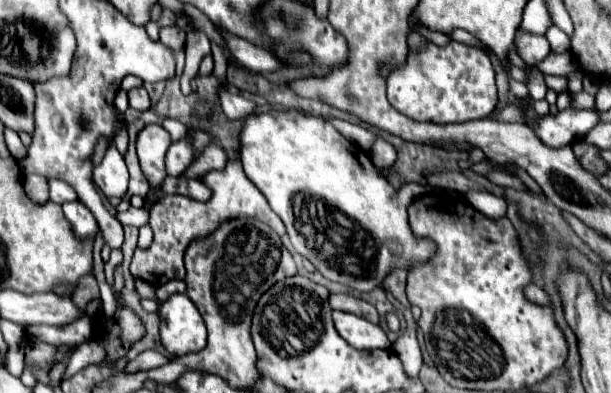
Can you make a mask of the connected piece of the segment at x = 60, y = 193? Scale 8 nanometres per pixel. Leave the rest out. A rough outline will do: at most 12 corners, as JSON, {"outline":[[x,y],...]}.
{"outline":[[51,180],[51,202],[63,204],[77,200],[67,182]]}

